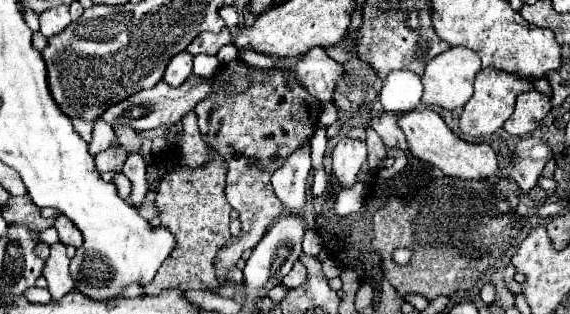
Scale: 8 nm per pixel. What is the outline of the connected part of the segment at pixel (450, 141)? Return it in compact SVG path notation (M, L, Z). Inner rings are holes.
M420 108L420 110L412 110L412 112L402 114L400 128L406 134L406 142L410 146L410 152L416 158L430 162L432 166L440 168L444 174L448 174L452 178L486 180L490 176L500 176L500 164L496 160L492 146L486 142L472 144L472 142L458 138L434 110Z

